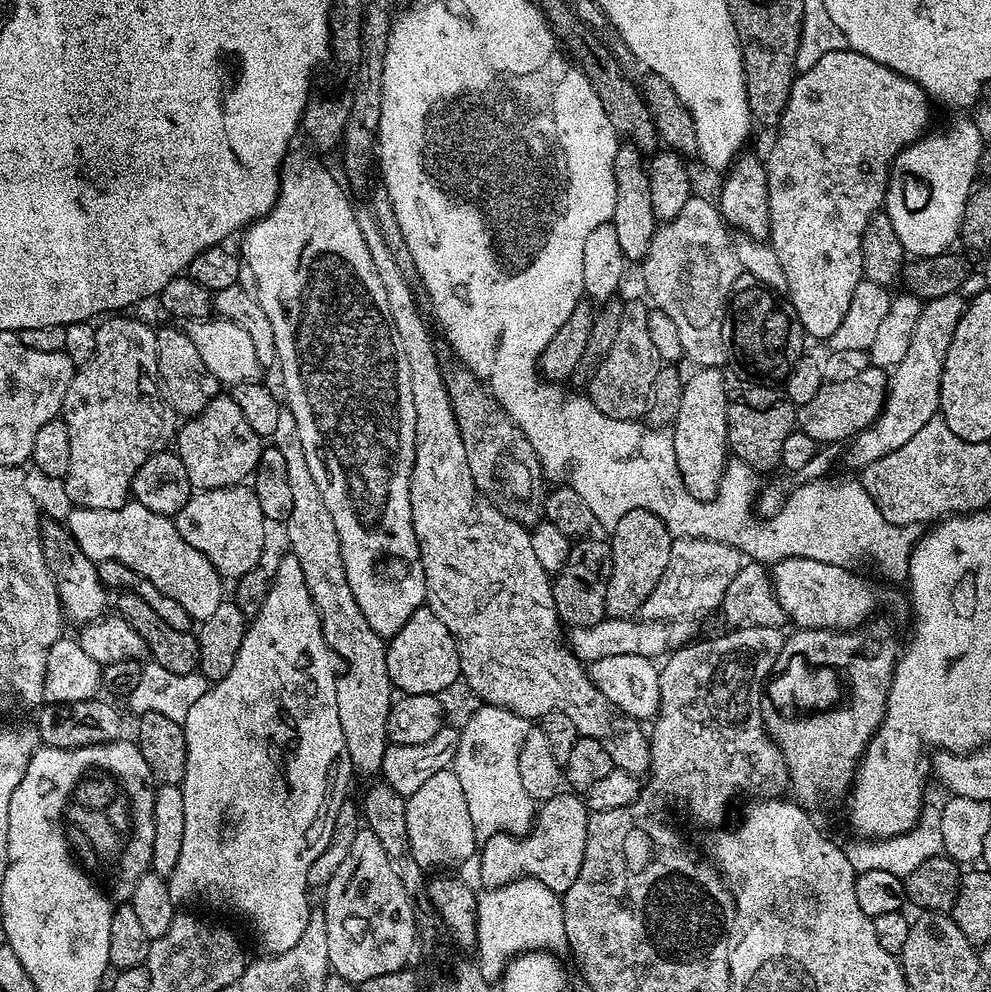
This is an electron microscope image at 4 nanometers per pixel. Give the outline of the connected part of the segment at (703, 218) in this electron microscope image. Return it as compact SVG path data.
M693 194L674 219L665 220L657 227L642 261L644 288L649 296L647 299L677 326L683 355L692 359L696 368L720 368L723 360L726 360L726 313L732 287L742 272L736 260L733 237L728 235L730 232L719 207L713 201L711 204L699 194Z

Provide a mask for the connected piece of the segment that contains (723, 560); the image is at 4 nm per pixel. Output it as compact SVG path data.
M701 536L673 539L670 562L666 562L666 570L662 578L658 578L654 594L646 598L639 615L646 620L682 620L699 617L699 612L708 612L711 608L719 609L726 586L730 586L734 574L738 574L741 563L739 547L723 540L704 540Z

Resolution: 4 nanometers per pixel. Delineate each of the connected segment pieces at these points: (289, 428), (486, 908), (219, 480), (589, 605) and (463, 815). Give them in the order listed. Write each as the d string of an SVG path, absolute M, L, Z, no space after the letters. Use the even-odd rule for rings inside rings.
M281 410L278 414L278 426L270 437L271 443L282 450L282 459L286 461L286 474L290 481L290 491L294 497L294 510L286 522L288 544L291 555L296 556L302 566L326 642L342 661L338 686L338 722L342 722L342 734L346 738L346 750L352 763L353 773L364 776L377 775L382 766L384 751L390 743L388 739L388 715L394 703L394 685L386 670L385 637L370 630L366 614L358 610L350 582L346 582L346 566L342 562L342 550L338 530L334 530L334 518L322 502L322 490L306 466L306 450L302 450L302 438L296 433L294 414Z
M521 878L511 884L493 887L485 896L477 899L476 943L474 952L480 955L478 964L485 973L503 973L506 965L513 958L525 952L539 952L541 950L556 950L563 945L564 939L564 906L561 897L554 890L550 890L542 882L531 878Z
M221 394L197 416L187 417L179 425L174 437L174 451L180 456L193 489L225 488L245 483L255 473L262 451L262 438L250 430L250 422L246 422L232 395Z
M577 539L560 572L552 580L554 606L569 629L594 626L606 616L606 586L612 569L612 545L607 539Z
M453 769L438 771L421 789L407 797L406 830L414 860L425 870L454 868L475 857L478 833L470 817L462 782Z

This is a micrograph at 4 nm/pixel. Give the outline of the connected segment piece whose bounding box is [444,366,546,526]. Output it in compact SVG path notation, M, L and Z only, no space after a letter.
M456 366L444 377L448 392L452 395L452 409L466 446L466 458L470 474L478 490L506 518L518 524L535 526L544 520L546 477L540 465L540 454L530 446L526 434L522 434L506 414L499 399L493 396L484 381L467 367Z

